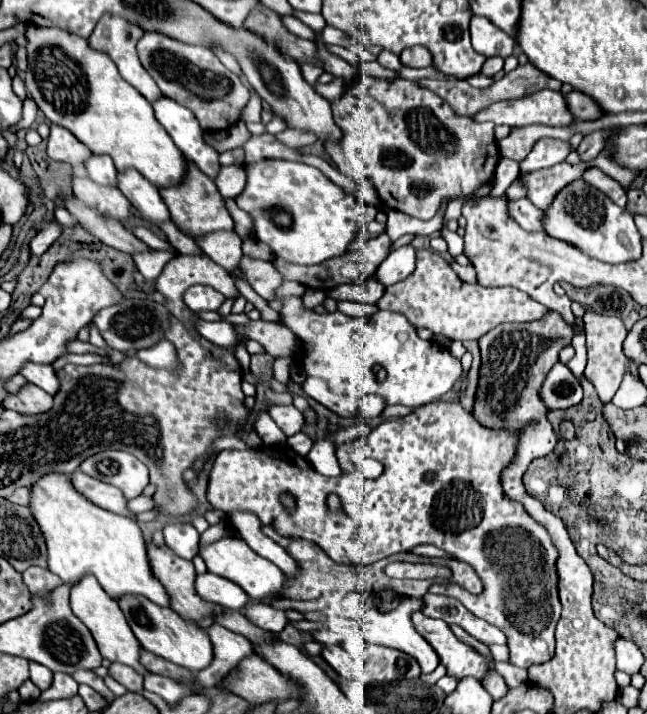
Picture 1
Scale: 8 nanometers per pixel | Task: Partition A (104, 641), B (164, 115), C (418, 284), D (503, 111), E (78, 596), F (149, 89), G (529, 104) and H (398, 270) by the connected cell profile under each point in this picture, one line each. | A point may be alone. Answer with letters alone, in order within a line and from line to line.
A E
B
C
D G
F
H

